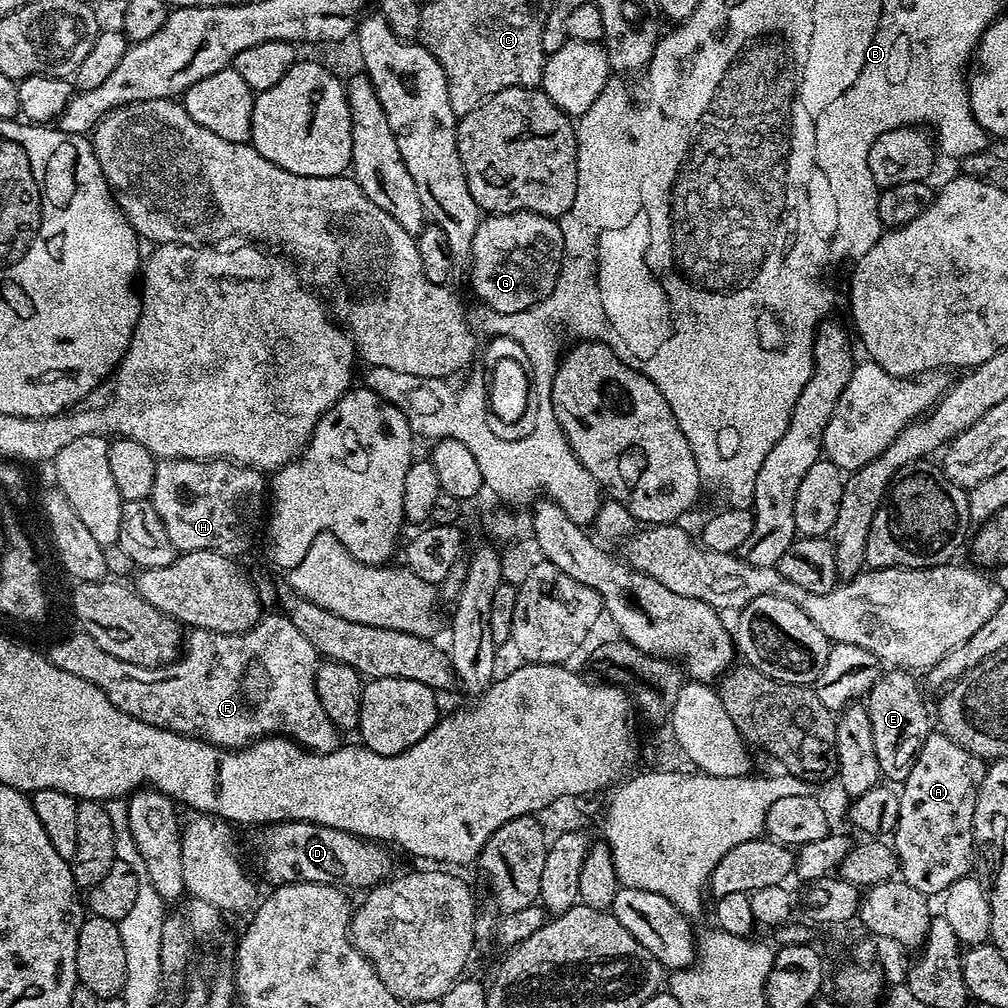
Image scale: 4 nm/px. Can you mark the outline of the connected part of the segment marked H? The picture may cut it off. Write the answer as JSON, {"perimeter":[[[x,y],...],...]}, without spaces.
{"perimeter":[[[157,459],[150,499],[177,553],[210,550],[240,558],[243,552],[251,550],[256,527],[262,524],[266,476],[259,468],[246,468],[231,460]]]}

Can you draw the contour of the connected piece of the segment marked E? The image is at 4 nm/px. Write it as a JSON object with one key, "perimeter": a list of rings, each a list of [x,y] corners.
{"perimeter":[[[889,667],[881,671],[866,697],[870,734],[874,734],[874,755],[878,758],[881,777],[888,782],[902,782],[914,770],[914,762],[930,731],[928,708],[920,684],[912,676],[915,675],[907,668]]]}

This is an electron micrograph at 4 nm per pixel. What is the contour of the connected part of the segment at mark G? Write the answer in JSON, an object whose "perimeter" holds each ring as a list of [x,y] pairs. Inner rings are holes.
{"perimeter":[[[537,212],[488,214],[468,247],[468,280],[479,303],[502,314],[518,314],[545,300],[554,290],[564,257],[564,239],[553,217]]]}

